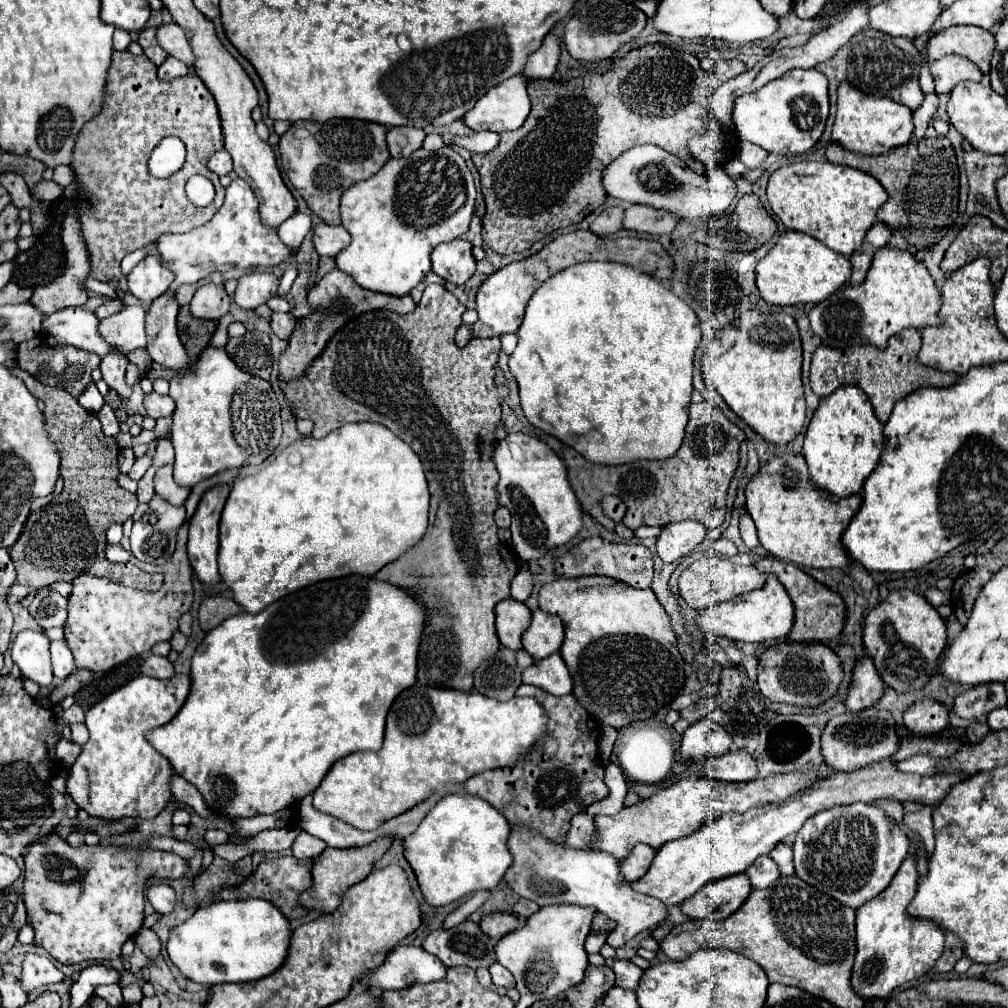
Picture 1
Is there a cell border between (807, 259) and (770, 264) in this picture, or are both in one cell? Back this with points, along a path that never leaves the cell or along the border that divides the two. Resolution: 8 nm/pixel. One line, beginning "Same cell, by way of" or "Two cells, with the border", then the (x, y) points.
Same cell, by way of (788, 258)

